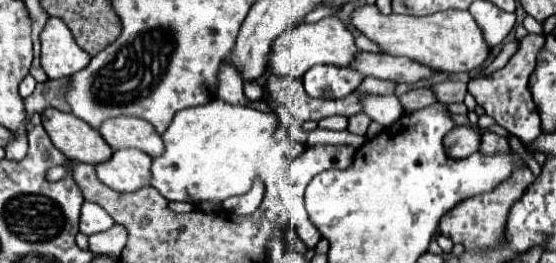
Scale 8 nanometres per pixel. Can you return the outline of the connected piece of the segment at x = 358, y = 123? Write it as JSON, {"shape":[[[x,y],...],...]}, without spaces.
{"shape":[[[359,112],[359,114],[353,114],[353,116],[349,118],[349,126],[347,126],[347,130],[349,130],[351,134],[365,136],[369,122],[371,122],[371,118],[369,118],[367,114],[363,114],[363,112]]]}

